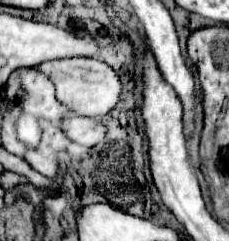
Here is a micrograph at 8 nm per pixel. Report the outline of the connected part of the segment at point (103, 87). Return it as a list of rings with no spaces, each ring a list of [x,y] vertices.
[[[68,57],[68,59],[58,59],[58,61],[46,61],[40,67],[32,67],[46,75],[54,87],[56,87],[56,97],[62,105],[66,105],[72,113],[76,115],[86,115],[86,117],[102,117],[110,109],[114,109],[122,85],[114,69],[110,69],[106,63],[96,61],[92,57]]]

